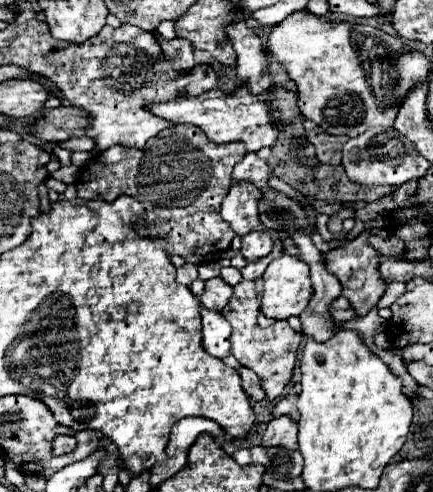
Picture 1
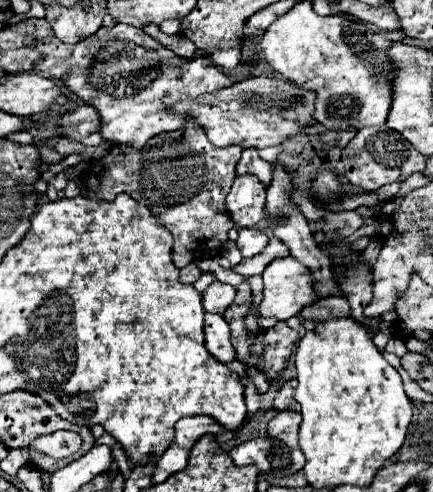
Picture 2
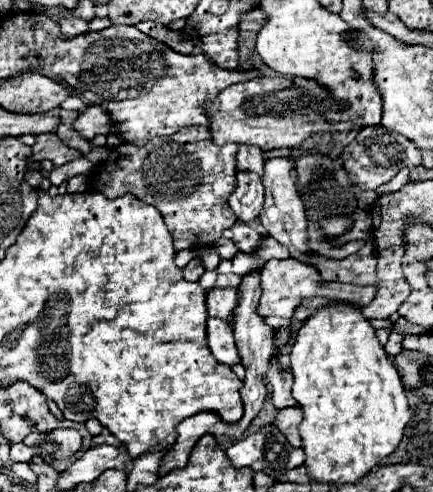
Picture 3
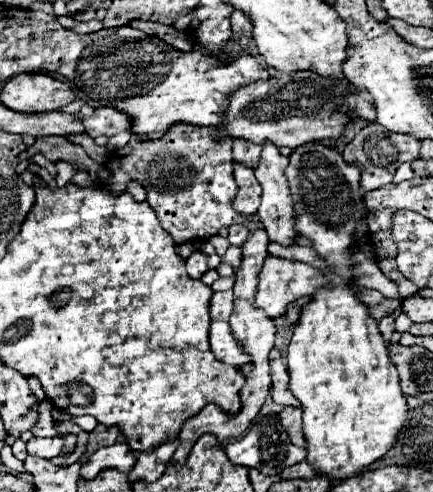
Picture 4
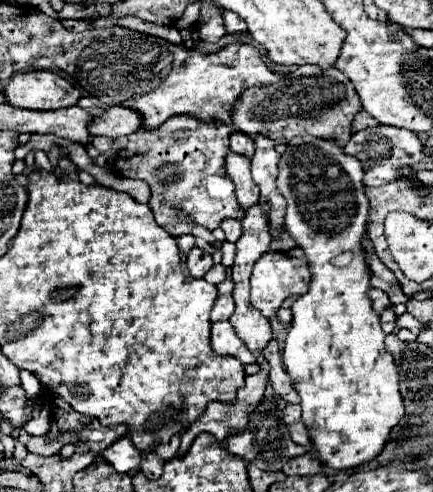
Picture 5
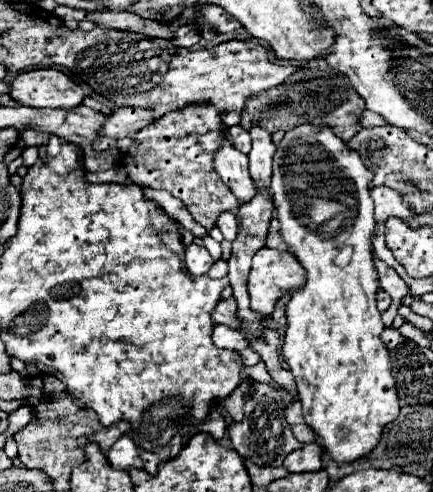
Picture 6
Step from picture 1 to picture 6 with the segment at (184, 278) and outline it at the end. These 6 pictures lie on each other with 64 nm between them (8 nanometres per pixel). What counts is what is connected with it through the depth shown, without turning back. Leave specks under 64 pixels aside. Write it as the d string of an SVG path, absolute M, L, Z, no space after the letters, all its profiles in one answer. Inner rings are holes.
M190 244L186 248L186 268L190 270L192 276L202 276L210 270L210 266L214 264L210 252L204 246L198 244Z

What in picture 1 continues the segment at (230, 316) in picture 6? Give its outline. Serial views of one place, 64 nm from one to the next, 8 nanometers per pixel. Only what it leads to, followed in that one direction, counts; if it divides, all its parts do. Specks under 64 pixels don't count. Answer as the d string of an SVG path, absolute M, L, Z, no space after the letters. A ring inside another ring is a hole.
M212 278L206 280L206 288L200 296L200 304L208 310L220 312L228 304L230 296L232 296L232 286L228 286L222 278Z

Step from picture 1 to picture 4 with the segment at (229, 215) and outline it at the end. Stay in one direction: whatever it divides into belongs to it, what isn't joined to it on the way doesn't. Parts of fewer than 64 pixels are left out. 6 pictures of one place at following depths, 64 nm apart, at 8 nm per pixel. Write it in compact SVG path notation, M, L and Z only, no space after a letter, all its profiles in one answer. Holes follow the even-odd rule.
M234 164L234 178L238 182L238 194L232 200L232 206L242 216L254 216L260 206L260 182L254 176L254 170Z

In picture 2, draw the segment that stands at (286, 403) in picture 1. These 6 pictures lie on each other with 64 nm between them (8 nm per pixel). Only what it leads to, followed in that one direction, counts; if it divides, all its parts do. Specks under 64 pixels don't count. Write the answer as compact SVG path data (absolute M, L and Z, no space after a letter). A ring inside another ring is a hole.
M288 380L284 382L278 392L276 392L276 400L274 400L274 410L282 412L282 410L294 410L294 412L300 412L300 404L294 400L294 380Z

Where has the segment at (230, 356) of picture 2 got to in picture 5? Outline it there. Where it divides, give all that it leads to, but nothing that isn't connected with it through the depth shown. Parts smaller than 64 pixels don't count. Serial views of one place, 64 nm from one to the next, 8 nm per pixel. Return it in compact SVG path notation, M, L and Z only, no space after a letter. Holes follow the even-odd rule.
M216 322L212 324L212 348L220 356L232 356L238 358L242 364L254 364L256 358L252 352L248 352L246 344L234 334L234 328L230 322Z

